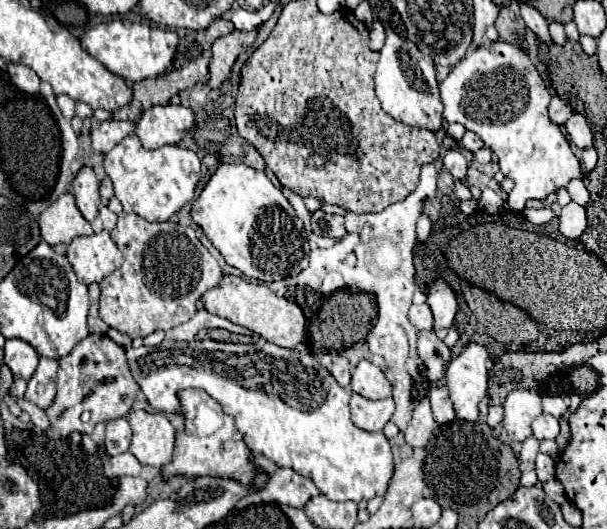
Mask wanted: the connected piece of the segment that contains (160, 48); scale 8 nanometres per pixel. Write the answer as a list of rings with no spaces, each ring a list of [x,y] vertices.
[[[115,19],[109,23],[99,23],[93,29],[89,29],[81,39],[83,49],[89,55],[101,61],[109,71],[133,83],[151,79],[151,77],[161,77],[163,73],[167,73],[175,59],[177,43],[179,43],[179,37],[175,31],[149,27],[147,23],[133,23],[129,19]]]

